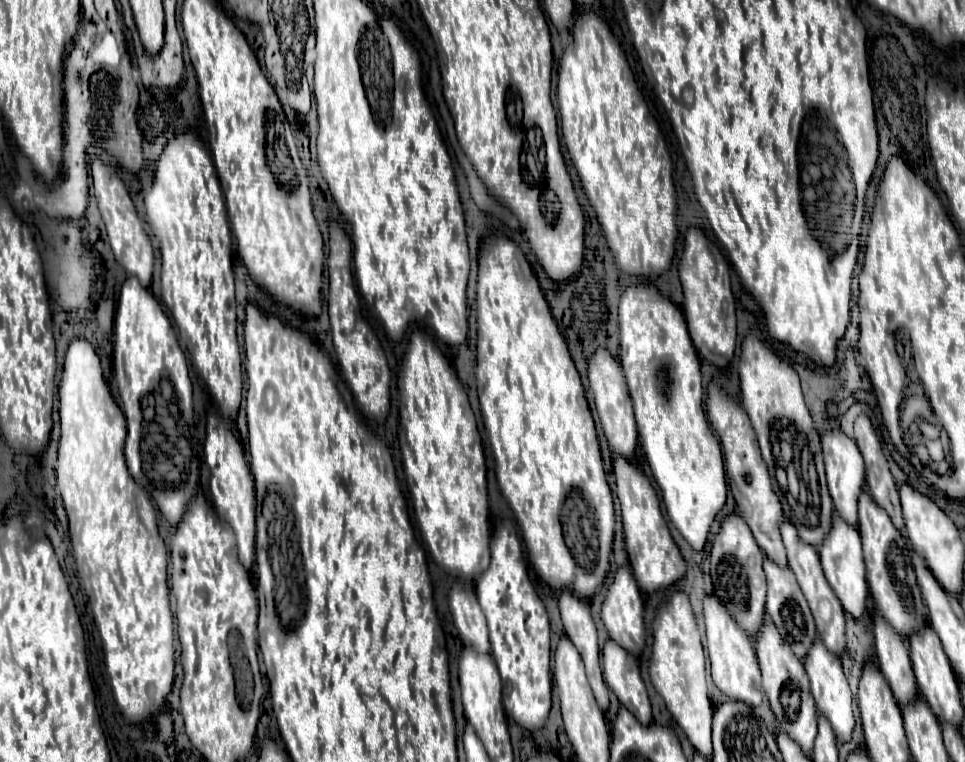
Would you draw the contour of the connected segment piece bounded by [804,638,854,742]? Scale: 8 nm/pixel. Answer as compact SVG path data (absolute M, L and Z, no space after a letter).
M816 638L810 652L808 652L808 656L806 656L804 666L806 666L806 674L810 678L810 690L812 690L818 712L828 718L828 722L834 730L834 736L838 740L848 742L850 736L852 736L852 728L854 728L854 712L852 712L852 692L850 692L848 680L842 672L840 658L834 656L832 652L828 652L826 646L822 644L822 640Z

